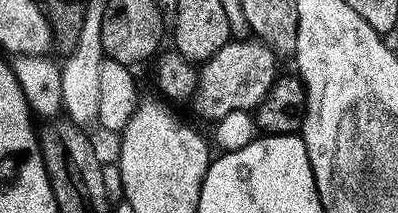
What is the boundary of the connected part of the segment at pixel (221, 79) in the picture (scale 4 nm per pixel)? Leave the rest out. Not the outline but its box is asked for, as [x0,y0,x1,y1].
[194,39,278,119]

